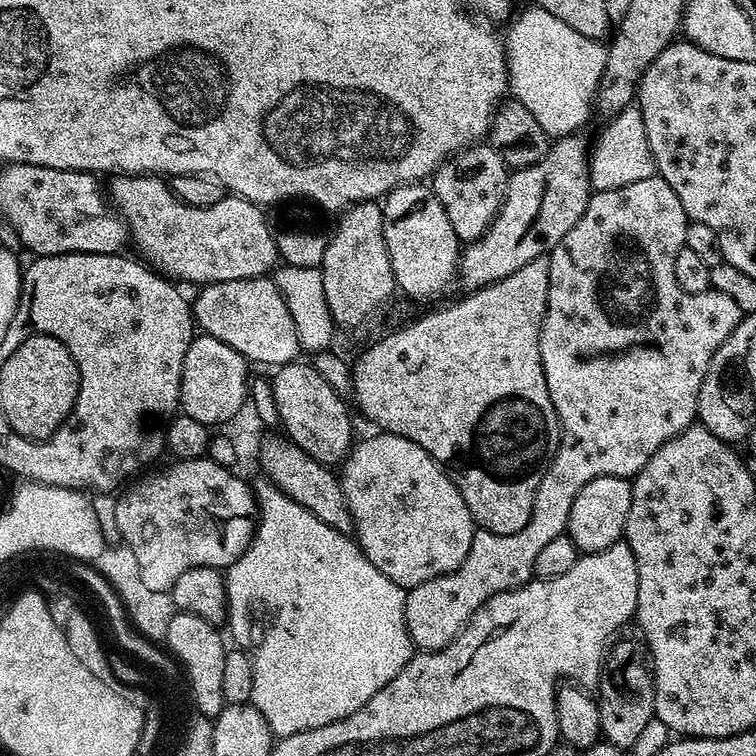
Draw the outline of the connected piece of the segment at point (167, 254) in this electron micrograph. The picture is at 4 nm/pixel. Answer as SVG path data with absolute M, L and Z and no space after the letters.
M116 174L111 177L110 203L128 225L131 243L141 252L143 263L173 281L189 280L195 286L226 282L238 278L254 278L271 273L278 264L274 228L264 217L265 209L240 196L225 195L214 206L195 208L172 193L169 181L151 174Z

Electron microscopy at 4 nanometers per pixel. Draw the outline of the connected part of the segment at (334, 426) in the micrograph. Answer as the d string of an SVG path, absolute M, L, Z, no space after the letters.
M300 363L279 365L276 376L271 377L280 424L287 439L293 440L307 456L329 466L339 465L354 443L345 397L337 394L311 363Z

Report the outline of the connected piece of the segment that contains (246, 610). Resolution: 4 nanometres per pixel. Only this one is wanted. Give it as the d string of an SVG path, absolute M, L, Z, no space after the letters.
M260 478L260 481L254 484L254 495L258 509L256 535L248 543L247 550L228 567L224 577L228 599L226 628L232 631L232 636L236 639L235 647L247 652L252 659L254 668L254 686L250 701L252 707L264 715L273 737L283 738L318 726L326 726L330 722L338 722L354 714L362 705L370 702L370 698L374 698L374 694L378 694L382 686L389 684L398 674L398 670L406 666L406 662L410 662L410 658L414 655L414 645L406 630L405 589L398 587L390 578L386 578L386 574L382 574L378 566L374 566L374 562L366 558L366 554L349 533L339 532L314 514L310 514L310 510L298 506L298 502L294 502L282 490L275 488L272 481L267 478Z

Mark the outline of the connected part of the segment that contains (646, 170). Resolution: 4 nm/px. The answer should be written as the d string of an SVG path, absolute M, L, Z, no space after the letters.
M639 107L623 108L605 124L608 125L601 130L596 145L591 145L588 161L588 173L595 191L618 190L622 186L630 186L630 182L642 182L642 178L657 175L656 163L646 142L646 126L642 122Z

